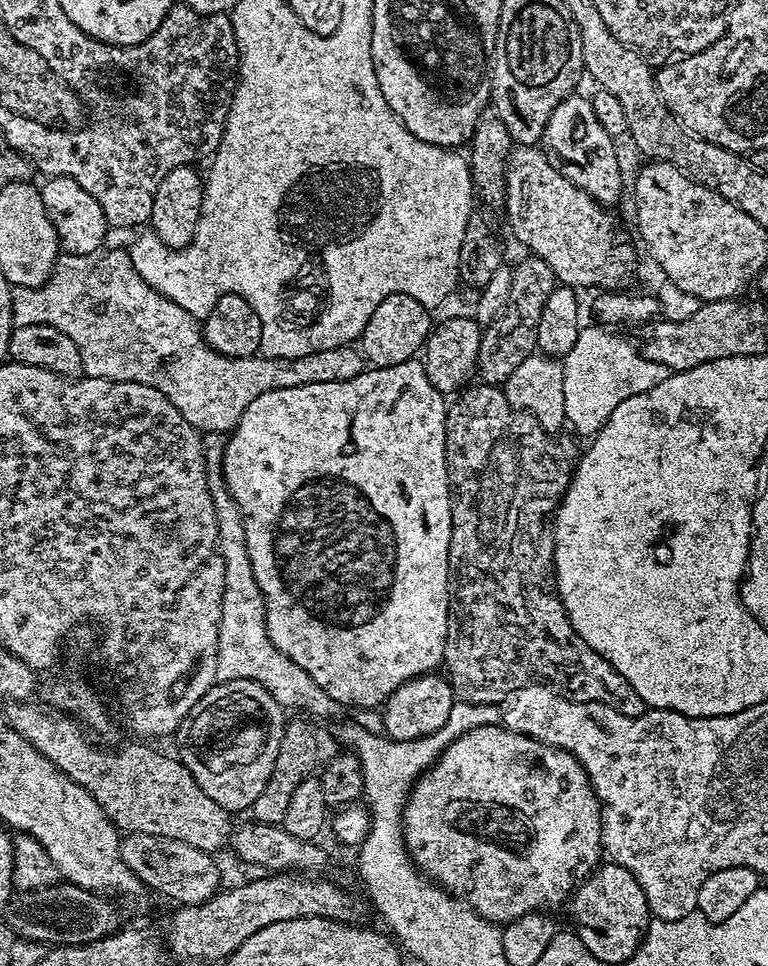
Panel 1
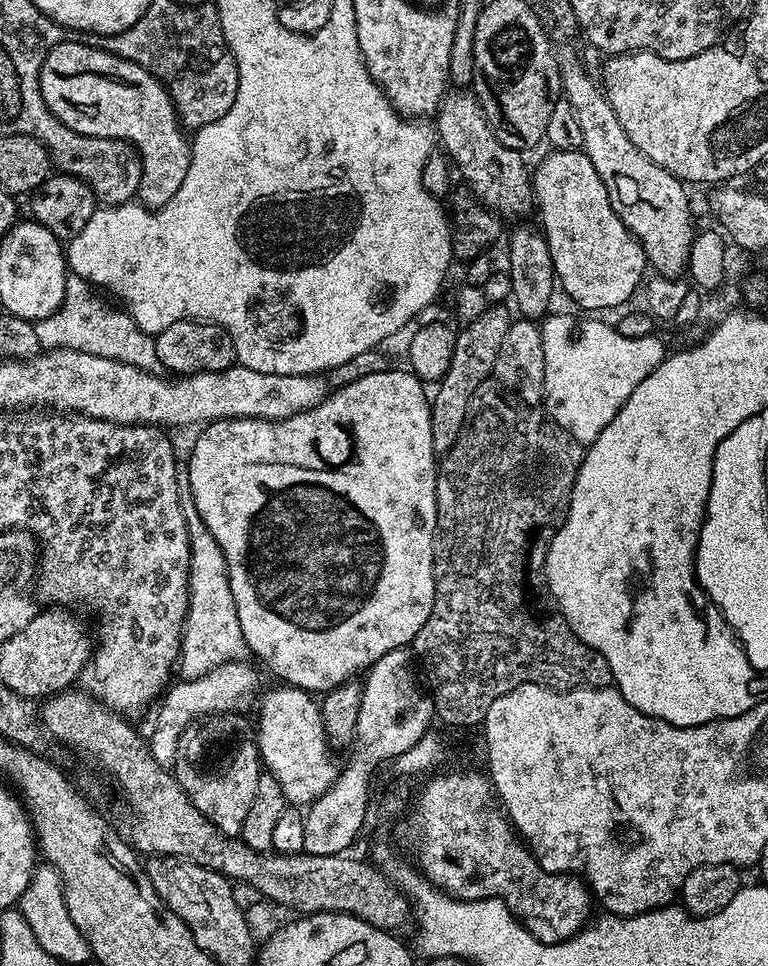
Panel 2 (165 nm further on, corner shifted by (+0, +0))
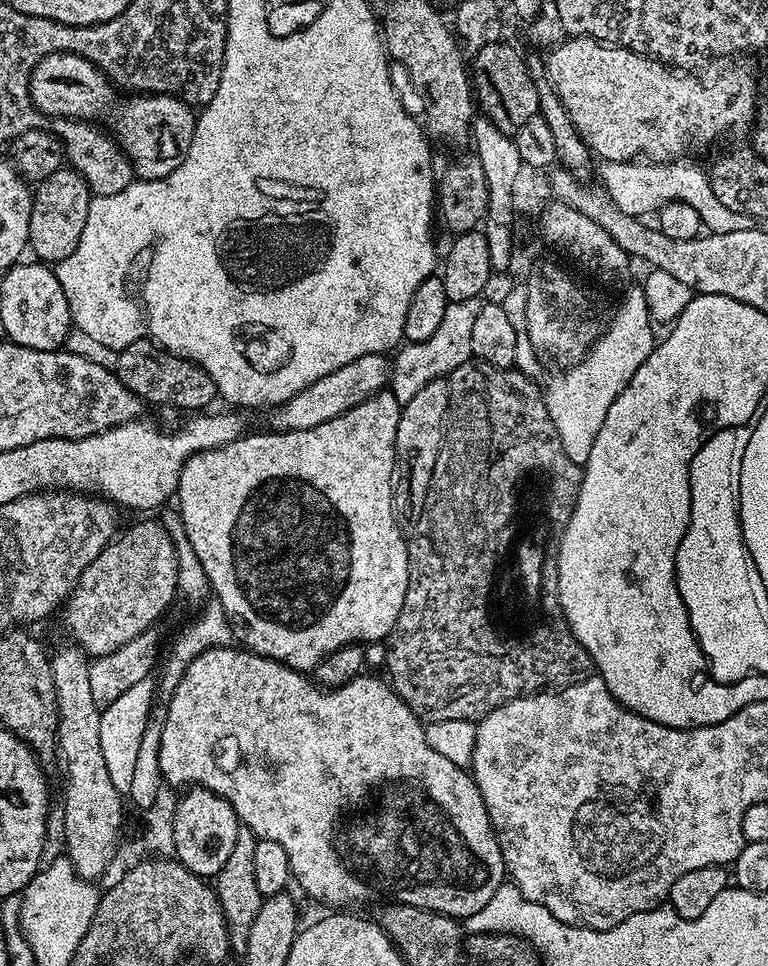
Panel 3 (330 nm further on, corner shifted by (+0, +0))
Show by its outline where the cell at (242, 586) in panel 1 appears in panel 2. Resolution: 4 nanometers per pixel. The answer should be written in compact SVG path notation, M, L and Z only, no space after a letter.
M192 522L188 525L188 545L192 551L188 563L189 606L176 667L181 681L200 678L220 665L243 661L249 655L248 643L238 622L237 607L230 594L226 560L218 542L208 533L205 524Z

